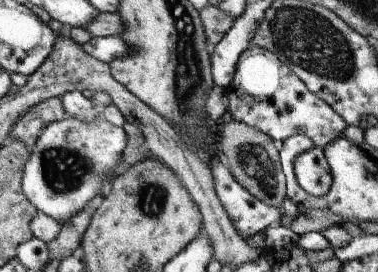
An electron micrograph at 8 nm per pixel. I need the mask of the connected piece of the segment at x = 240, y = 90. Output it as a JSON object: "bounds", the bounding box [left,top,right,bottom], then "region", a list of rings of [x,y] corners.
{"bounds":[224,45,347,149],"region":[[[250,45],[238,56],[232,79],[224,89],[224,94],[227,99],[227,112],[232,120],[259,129],[263,134],[271,137],[276,144],[283,142],[287,137],[302,134],[310,139],[313,147],[323,149],[327,143],[342,137],[343,129],[347,126],[346,122],[330,106],[310,93],[300,79],[273,53],[256,45]]]}

